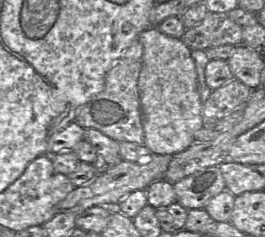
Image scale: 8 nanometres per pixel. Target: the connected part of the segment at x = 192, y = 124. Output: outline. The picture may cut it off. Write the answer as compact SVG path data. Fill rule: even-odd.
M157 27L142 31L138 41L143 46L139 97L144 145L151 154L173 156L189 148L194 134L205 126L192 50L181 38L165 35Z

